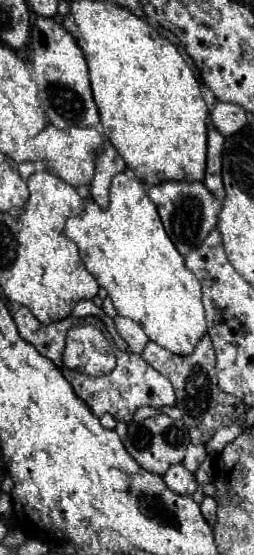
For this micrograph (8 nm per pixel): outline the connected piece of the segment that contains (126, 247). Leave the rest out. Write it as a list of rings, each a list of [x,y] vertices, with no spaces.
[[[118,173],[110,185],[108,209],[102,211],[88,199],[84,215],[72,217],[64,235],[78,245],[86,269],[108,291],[118,315],[136,321],[146,329],[150,341],[174,355],[194,353],[198,341],[206,335],[202,287],[168,239],[156,205],[148,199],[142,183]]]

